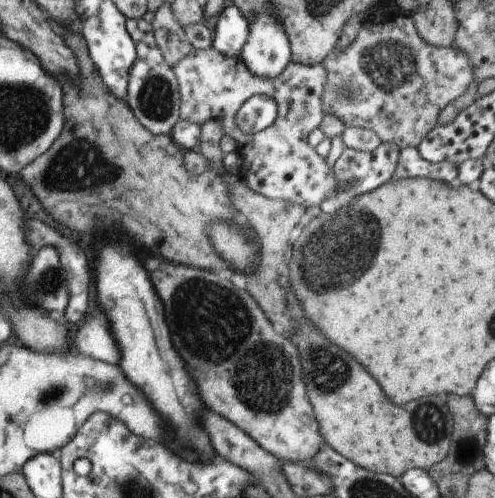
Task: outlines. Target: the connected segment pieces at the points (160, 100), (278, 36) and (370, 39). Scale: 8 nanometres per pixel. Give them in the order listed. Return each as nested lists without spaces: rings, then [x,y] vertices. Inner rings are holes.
[[[143,18],[127,20],[127,32],[136,49],[136,58],[128,71],[126,102],[141,126],[153,135],[168,135],[180,115],[180,92],[175,72],[164,62],[154,40],[152,24]]]
[[[269,7],[269,10],[261,9],[255,19],[248,24],[248,28],[249,35],[241,50],[240,60],[252,74],[260,78],[278,78],[290,62],[290,47],[280,23],[272,16],[272,7]]]
[[[378,11],[370,17],[370,19],[362,26],[360,33],[357,34],[356,40],[349,44],[347,47],[334,47],[333,54],[329,54],[329,58],[325,58],[325,62],[321,62],[325,66],[325,70],[329,70],[329,92],[325,90],[325,99],[322,100],[322,106],[324,106],[324,114],[335,116],[344,126],[358,127],[361,129],[370,129],[377,134],[380,143],[391,142],[395,144],[399,150],[406,147],[417,147],[420,142],[431,132],[431,130],[437,125],[436,119],[443,108],[449,105],[451,100],[456,100],[460,95],[463,95],[465,88],[469,86],[471,82],[471,62],[463,51],[459,51],[455,46],[448,48],[433,47],[426,44],[416,34],[414,23],[411,16],[405,16],[405,14],[388,14],[379,13]],[[339,86],[344,87],[350,92],[349,98],[345,98],[338,90]]]

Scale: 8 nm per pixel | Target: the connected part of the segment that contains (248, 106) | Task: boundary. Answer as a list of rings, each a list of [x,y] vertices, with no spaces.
[[[269,95],[251,96],[236,113],[236,126],[244,134],[255,133],[273,124],[276,105]]]

